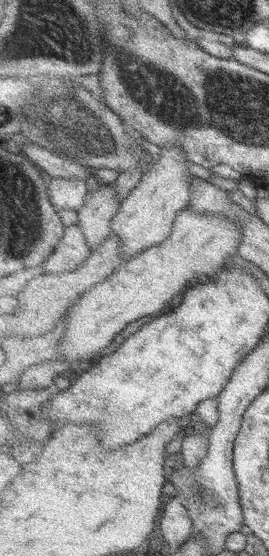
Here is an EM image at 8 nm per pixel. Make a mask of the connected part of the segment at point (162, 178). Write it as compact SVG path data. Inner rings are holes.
M181 145L164 146L158 162L143 174L140 183L121 203L121 211L112 225L114 234L119 235L124 242L124 255L127 259L165 242L174 231L174 222L178 216L190 207L196 176L189 171L189 161L186 150Z

